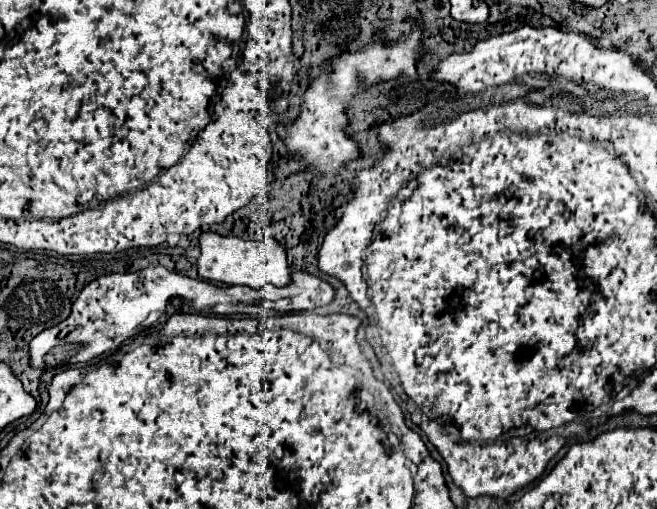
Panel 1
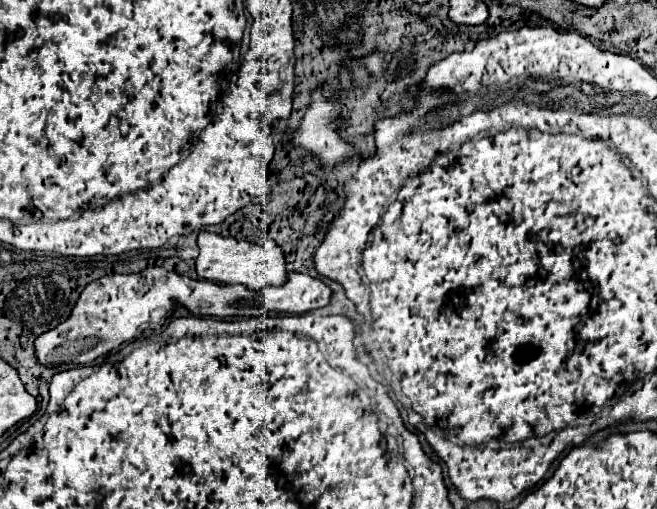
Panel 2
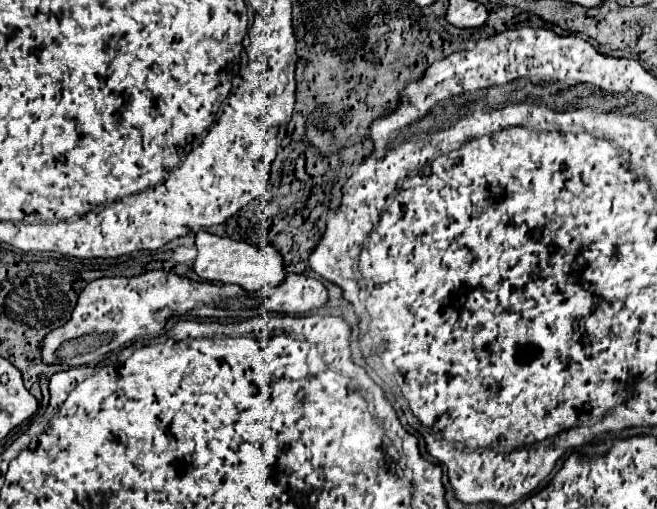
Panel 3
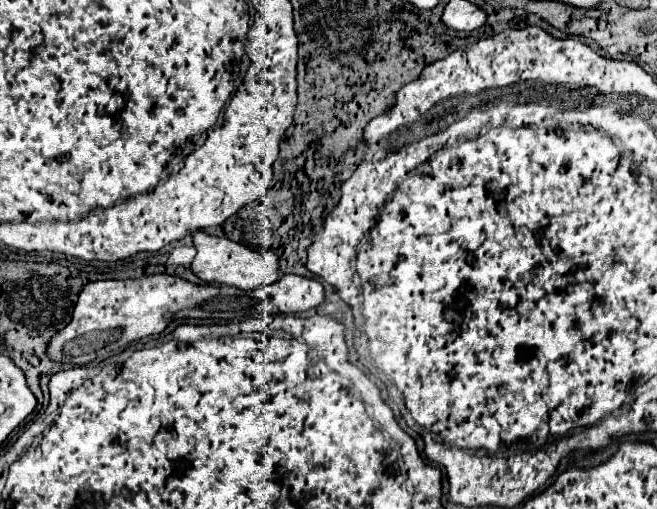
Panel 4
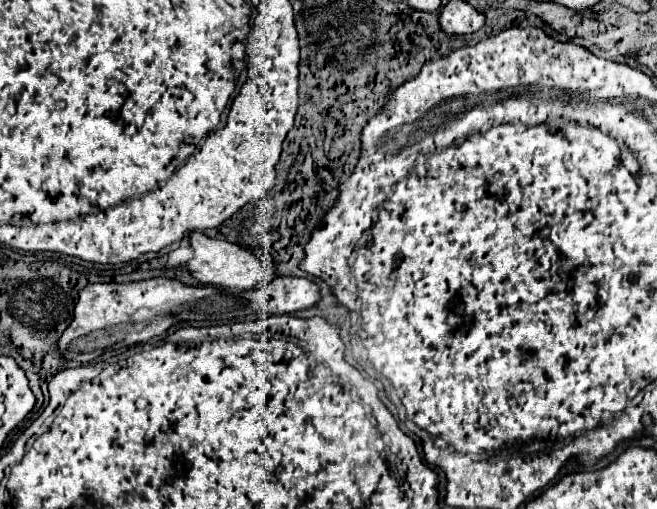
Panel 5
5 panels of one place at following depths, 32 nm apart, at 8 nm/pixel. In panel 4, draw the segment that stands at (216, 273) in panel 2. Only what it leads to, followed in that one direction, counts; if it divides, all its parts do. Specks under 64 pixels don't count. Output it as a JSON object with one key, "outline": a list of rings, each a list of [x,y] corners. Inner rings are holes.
{"outline":[[[194,232],[194,246],[196,246],[196,258],[192,260],[192,272],[208,282],[208,284],[224,284],[224,286],[238,286],[244,290],[256,290],[264,284],[274,284],[274,280],[280,280],[280,258],[272,252],[258,252],[248,248],[246,244],[232,242],[228,238],[210,236],[206,232]]]}

